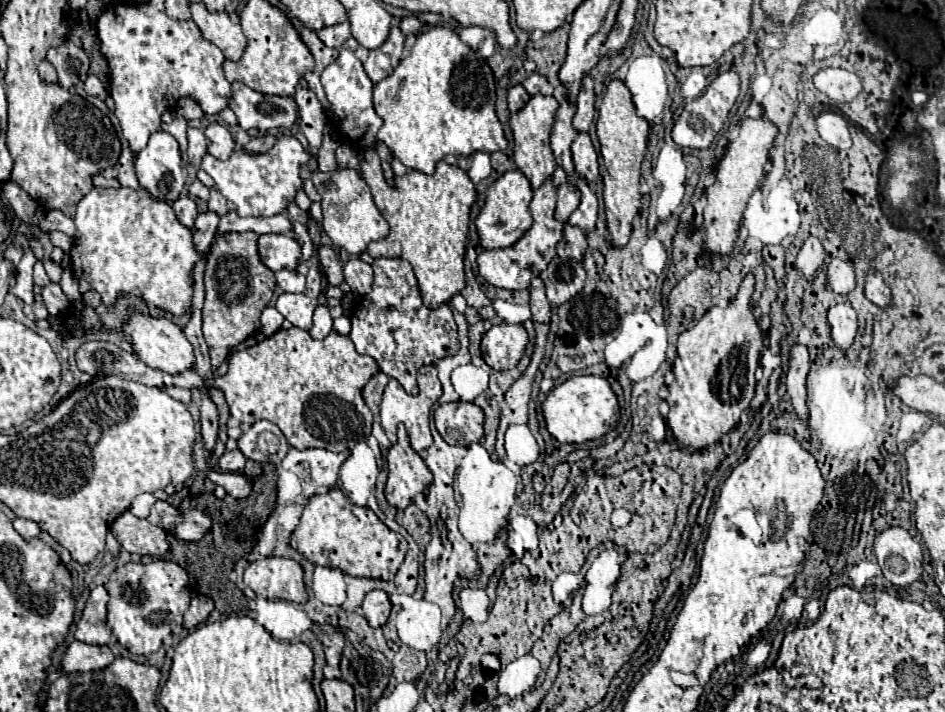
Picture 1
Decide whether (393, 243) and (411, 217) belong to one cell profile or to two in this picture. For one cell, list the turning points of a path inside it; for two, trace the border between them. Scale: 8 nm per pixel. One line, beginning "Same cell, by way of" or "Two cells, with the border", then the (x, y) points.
Same cell, by way of (400, 229)

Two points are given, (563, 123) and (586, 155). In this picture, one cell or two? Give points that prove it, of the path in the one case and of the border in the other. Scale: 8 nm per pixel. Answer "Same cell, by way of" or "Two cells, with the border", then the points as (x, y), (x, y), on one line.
Two cells, with the border (578, 132), (578, 135), (575, 135), (575, 140), (571, 143), (571, 149), (574, 166), (579, 175)

